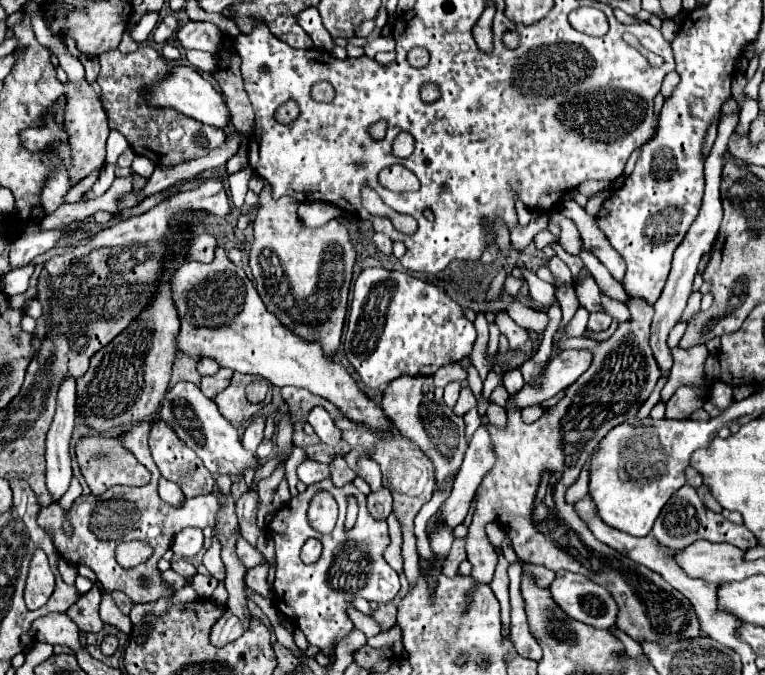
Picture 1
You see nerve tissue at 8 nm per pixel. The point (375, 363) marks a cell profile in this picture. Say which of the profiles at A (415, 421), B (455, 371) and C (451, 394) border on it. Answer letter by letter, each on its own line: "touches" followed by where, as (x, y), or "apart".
A: touches (410, 375)
B: touches (446, 365)
C: apart

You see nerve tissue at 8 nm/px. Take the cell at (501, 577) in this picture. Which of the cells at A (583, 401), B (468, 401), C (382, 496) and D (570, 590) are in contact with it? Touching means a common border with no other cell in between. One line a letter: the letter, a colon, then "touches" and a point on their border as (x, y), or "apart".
A: touches (495, 564)
B: apart
C: apart
D: apart

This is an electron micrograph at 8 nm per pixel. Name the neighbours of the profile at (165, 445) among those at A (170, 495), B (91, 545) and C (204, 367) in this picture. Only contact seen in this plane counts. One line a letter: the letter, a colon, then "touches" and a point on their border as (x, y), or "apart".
A: touches (175, 483)
B: touches (150, 451)
C: apart

